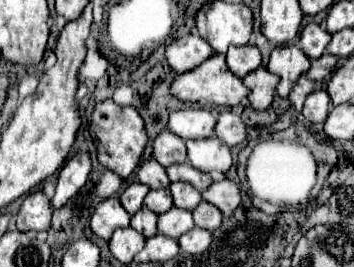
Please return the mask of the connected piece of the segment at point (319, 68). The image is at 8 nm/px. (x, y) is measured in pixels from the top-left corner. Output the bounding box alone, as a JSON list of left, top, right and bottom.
[304,54,338,82]

